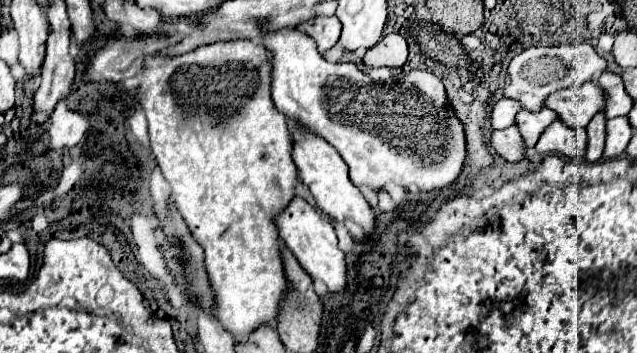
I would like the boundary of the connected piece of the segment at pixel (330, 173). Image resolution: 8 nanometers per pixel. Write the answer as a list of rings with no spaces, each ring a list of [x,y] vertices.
[[[298,125],[292,129],[292,137],[294,137],[292,157],[294,157],[294,163],[296,163],[298,171],[300,171],[300,181],[310,187],[318,209],[326,211],[334,221],[344,223],[346,229],[350,231],[350,235],[356,241],[364,243],[370,235],[374,235],[376,213],[370,207],[370,203],[366,201],[366,197],[362,195],[362,191],[354,183],[350,183],[348,165],[344,163],[344,159],[324,139],[320,139],[318,135],[306,133]]]

